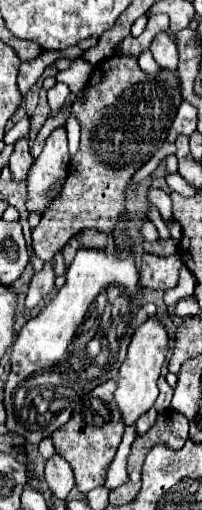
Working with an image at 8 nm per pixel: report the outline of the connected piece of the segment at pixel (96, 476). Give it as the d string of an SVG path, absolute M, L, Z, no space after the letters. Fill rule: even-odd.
M107 380L105 384L97 386L89 394L85 394L77 402L69 422L53 432L55 450L71 464L71 468L75 472L75 482L77 482L75 486L79 488L79 492L89 492L97 486L103 486L105 470L107 470L109 462L113 460L117 446L123 438L125 424L121 420L121 414L119 414L115 402L113 402L115 386L117 386L115 380Z

